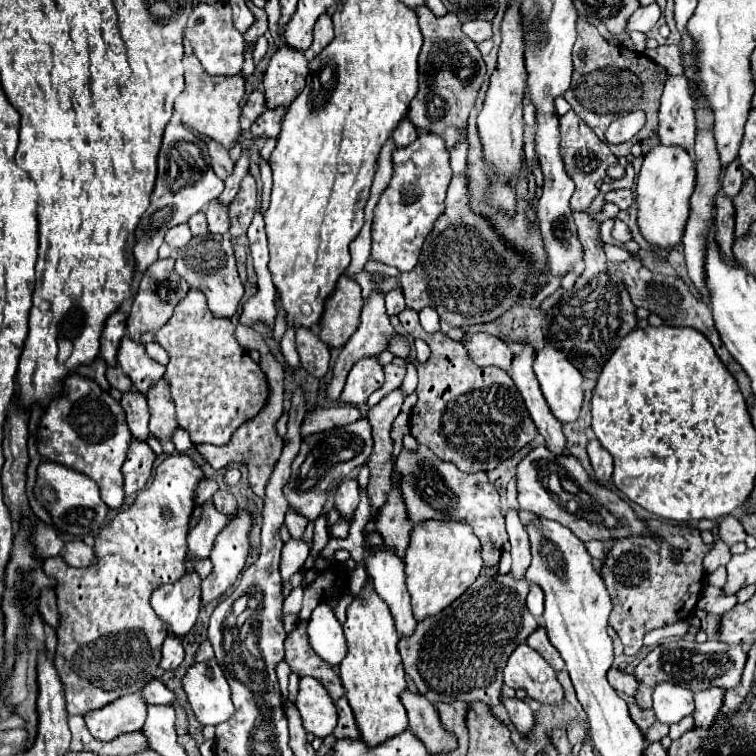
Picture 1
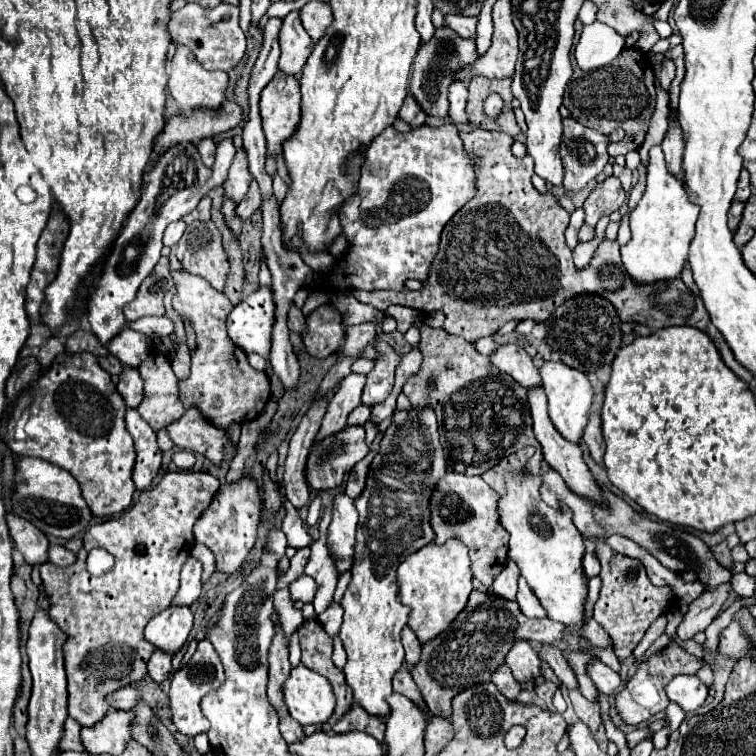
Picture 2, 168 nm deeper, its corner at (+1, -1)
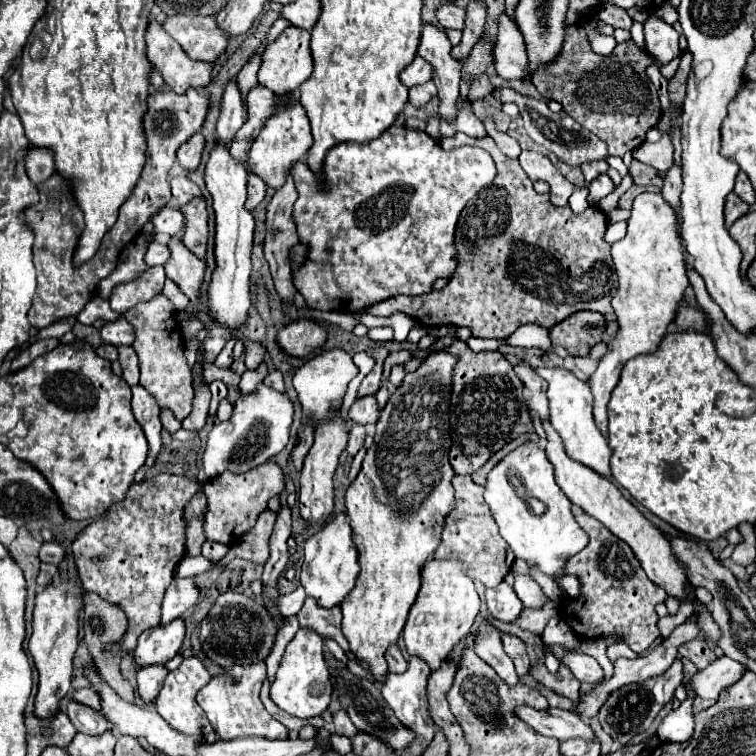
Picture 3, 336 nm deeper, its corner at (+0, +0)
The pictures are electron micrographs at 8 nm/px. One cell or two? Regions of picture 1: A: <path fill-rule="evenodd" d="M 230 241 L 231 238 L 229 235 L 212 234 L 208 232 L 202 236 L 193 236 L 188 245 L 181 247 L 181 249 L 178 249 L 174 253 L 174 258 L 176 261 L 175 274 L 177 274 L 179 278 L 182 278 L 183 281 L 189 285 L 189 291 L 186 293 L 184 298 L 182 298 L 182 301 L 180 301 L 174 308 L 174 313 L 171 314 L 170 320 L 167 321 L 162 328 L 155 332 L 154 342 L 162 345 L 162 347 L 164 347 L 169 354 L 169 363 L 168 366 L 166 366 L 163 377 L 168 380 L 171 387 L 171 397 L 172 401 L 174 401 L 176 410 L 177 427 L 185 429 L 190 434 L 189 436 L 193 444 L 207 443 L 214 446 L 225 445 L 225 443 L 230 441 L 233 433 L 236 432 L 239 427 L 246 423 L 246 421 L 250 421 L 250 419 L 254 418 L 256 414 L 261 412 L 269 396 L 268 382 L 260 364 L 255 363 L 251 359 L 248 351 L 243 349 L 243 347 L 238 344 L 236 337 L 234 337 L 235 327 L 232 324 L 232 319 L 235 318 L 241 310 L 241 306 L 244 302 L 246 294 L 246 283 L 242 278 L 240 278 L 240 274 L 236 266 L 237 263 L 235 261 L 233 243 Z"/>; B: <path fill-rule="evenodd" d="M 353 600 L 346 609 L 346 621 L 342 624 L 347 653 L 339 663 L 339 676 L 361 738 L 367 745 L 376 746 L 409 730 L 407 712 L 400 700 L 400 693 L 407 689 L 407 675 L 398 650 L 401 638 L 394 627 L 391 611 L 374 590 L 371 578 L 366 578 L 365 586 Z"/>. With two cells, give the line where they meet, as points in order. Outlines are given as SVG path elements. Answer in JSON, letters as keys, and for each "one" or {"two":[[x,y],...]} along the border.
{"A":{"two":[[189,288],[198,288],[204,295],[207,306],[216,315],[227,316],[231,320]]},"B":"one"}

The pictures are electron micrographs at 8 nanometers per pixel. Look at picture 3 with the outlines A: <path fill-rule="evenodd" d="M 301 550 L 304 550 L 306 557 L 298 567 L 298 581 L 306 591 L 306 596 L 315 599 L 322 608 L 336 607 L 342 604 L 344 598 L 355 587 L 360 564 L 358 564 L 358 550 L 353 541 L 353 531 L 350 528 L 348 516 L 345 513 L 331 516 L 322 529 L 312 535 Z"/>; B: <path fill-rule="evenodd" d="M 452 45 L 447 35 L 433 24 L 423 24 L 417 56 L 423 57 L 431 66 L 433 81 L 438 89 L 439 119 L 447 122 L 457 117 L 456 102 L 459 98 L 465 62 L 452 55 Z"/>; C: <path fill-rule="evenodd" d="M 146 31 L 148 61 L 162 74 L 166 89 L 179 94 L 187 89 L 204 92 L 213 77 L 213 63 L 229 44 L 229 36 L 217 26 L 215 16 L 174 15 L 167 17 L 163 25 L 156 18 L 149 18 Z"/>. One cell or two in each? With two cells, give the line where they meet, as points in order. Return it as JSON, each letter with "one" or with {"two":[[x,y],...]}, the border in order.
{"A":"one","B":"one","C":{"two":[[163,25],[162,28],[188,56],[196,60],[205,60],[212,63]]}}

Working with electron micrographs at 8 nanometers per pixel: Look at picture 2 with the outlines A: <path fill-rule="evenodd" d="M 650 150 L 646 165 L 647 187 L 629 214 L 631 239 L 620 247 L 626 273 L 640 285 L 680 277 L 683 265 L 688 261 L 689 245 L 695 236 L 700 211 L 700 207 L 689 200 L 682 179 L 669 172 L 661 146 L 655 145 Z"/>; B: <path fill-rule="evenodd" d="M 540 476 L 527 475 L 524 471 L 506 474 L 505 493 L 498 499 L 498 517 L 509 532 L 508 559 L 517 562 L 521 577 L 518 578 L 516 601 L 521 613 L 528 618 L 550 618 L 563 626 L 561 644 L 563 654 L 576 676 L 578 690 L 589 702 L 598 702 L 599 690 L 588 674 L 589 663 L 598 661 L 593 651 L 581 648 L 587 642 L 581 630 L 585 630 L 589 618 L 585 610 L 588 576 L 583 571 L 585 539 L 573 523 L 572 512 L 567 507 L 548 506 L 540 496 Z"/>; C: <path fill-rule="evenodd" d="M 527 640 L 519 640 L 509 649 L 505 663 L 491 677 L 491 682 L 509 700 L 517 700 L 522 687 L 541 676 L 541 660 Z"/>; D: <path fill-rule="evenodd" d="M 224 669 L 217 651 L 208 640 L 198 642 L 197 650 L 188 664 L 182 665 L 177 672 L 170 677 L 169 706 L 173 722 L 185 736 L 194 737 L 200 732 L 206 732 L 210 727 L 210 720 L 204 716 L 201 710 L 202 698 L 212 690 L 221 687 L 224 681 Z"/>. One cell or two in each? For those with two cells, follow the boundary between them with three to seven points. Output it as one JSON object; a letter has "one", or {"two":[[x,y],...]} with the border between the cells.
{"A":"one","B":{"two":[[521,577],[544,609],[546,617]]},"C":{"two":[[505,662],[516,681],[522,686]]},"D":"one"}

